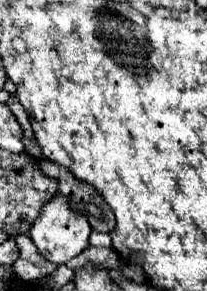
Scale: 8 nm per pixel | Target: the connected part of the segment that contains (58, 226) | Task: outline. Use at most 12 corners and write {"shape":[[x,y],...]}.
{"shape":[[54,195],[32,223],[38,251],[62,265],[90,243],[88,219]]}

